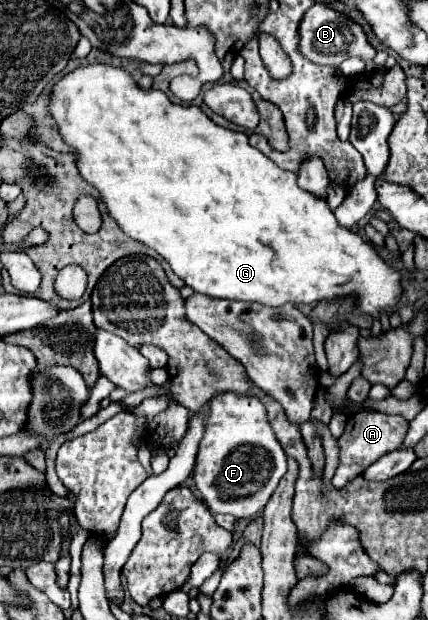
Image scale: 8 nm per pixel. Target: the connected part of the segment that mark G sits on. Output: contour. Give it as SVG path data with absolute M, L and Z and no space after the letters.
M94 62L94 64L74 68L72 72L64 74L54 84L54 88L52 88L50 96L48 96L48 112L54 118L54 122L58 126L58 132L62 134L62 140L66 144L70 144L70 148L74 150L72 154L76 158L78 172L82 172L82 178L100 192L100 200L106 204L106 210L108 210L110 218L114 218L114 222L120 226L120 230L124 234L128 234L130 238L154 248L162 258L166 258L166 262L170 264L174 274L178 278L182 278L194 292L214 296L214 298L226 298L226 300L262 302L266 306L282 306L286 302L312 304L312 302L318 302L318 300L330 300L330 298L336 298L336 296L356 294L362 312L368 312L372 318L378 318L380 310L384 310L386 314L396 310L396 302L398 302L398 296L402 292L402 288L400 288L400 272L390 268L376 254L374 246L364 242L358 234L354 234L354 232L350 232L346 228L340 228L334 214L328 210L328 204L324 200L312 196L310 192L302 190L296 184L296 174L294 172L278 168L268 156L264 156L260 150L252 148L248 144L248 136L244 132L222 128L222 126L214 124L204 114L204 110L200 106L196 106L196 104L192 104L192 106L174 104L174 102L170 102L170 98L166 98L166 94L162 94L162 90L144 90L144 88L140 88L134 82L132 74L126 72L124 68Z

